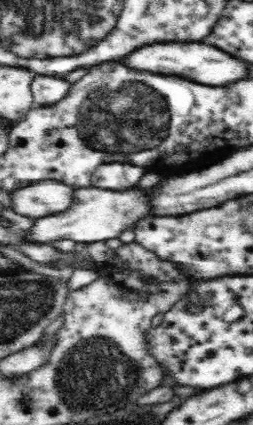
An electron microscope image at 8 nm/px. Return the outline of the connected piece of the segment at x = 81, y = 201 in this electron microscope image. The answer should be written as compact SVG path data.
M76 188L72 193L72 203L63 212L50 214L34 221L30 231L22 234L24 244L50 244L61 239L71 239L76 243L89 244L118 237L124 229L134 225L150 210L148 193L138 189L128 191L107 191L106 189Z

